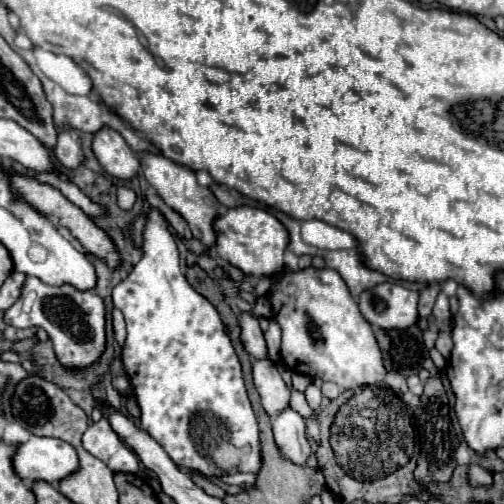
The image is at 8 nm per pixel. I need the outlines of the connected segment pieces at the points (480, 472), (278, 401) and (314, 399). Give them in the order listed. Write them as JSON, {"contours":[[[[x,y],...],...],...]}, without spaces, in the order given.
{"contours":[[[[470,465],[470,481],[478,481],[478,485],[490,485],[490,473],[480,465]]],[[[252,359],[252,375],[262,407],[270,417],[276,417],[286,405],[290,405],[290,389],[270,359]]],[[[310,383],[310,385],[306,387],[304,395],[306,395],[306,399],[308,399],[308,405],[310,405],[312,409],[318,409],[318,407],[320,407],[320,401],[322,401],[322,393],[320,393],[320,387],[318,387],[316,383]]]]}

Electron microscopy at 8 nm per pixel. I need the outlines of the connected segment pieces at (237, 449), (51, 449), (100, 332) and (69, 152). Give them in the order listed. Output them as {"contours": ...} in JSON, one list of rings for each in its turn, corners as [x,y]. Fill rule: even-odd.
{"contours":[[[[148,209],[142,231],[142,259],[130,275],[114,287],[112,299],[114,307],[118,307],[126,317],[128,337],[122,349],[122,363],[142,411],[142,429],[164,447],[178,467],[194,469],[198,473],[202,471],[204,477],[220,477],[234,469],[242,473],[258,473],[258,423],[246,395],[238,355],[230,345],[214,305],[186,281],[178,261],[174,235],[170,233],[168,221],[160,209]]],[[[32,435],[26,443],[16,447],[12,465],[24,483],[38,479],[58,483],[66,473],[78,469],[78,455],[76,449],[62,439]]],[[[26,277],[20,297],[4,313],[4,323],[12,327],[40,325],[52,339],[58,361],[64,367],[86,367],[104,351],[104,303],[94,291],[78,291],[72,285],[54,287],[36,277]]],[[[62,131],[58,133],[58,139],[56,139],[56,147],[52,151],[54,159],[58,165],[62,165],[64,169],[76,169],[80,165],[80,145],[78,141],[68,133],[68,131]]]]}

